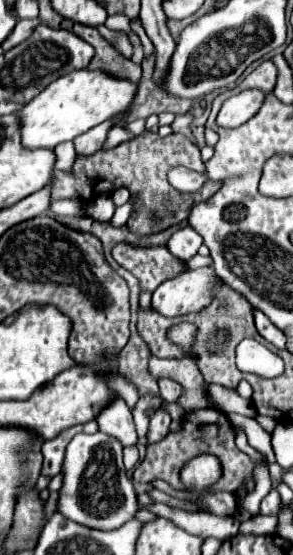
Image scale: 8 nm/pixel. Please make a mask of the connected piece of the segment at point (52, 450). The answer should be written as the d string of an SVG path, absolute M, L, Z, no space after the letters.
M85 422L85 424L77 424L77 426L71 426L67 428L65 432L61 432L57 438L49 440L49 442L43 442L41 446L41 454L43 454L43 468L41 468L41 474L47 474L47 476L55 476L61 472L61 466L63 466L63 460L65 460L65 448L67 444L71 442L71 438L79 432L87 432L87 434L95 434L97 432L97 422Z

